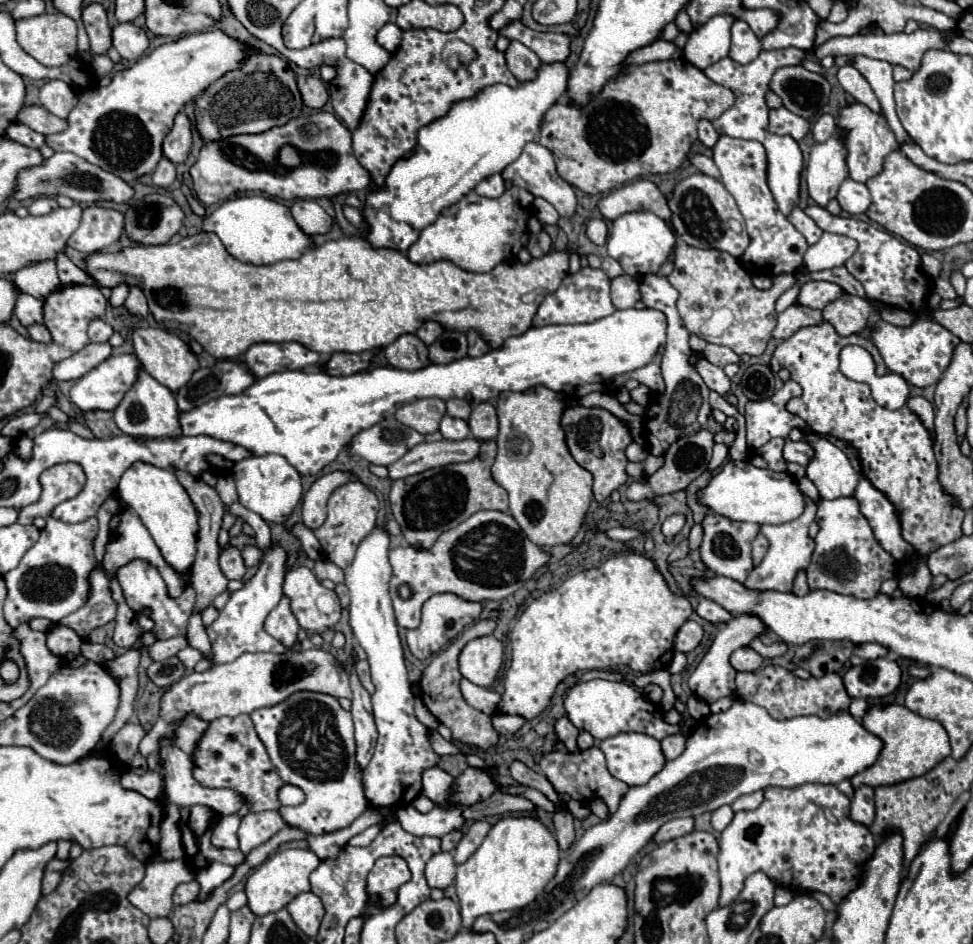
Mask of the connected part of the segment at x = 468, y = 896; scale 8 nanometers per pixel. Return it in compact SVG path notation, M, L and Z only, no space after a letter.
M502 817L486 835L478 851L462 865L458 865L456 875L456 895L460 904L462 926L472 927L472 921L480 915L490 915L498 911L512 911L530 905L546 887L546 883L556 875L560 861L560 849L554 835L534 817Z

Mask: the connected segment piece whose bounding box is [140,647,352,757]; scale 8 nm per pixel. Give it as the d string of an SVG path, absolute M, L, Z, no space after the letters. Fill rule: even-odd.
M308 649L308 651L288 651L282 655L276 653L244 653L232 663L216 665L204 673L190 673L174 683L160 703L160 719L154 727L144 735L140 741L140 753L148 757L156 753L158 741L164 735L170 735L170 721L184 717L186 713L196 713L206 721L214 721L218 717L236 717L242 713L252 713L262 707L278 705L280 701L288 699L292 693L298 691L312 691L312 693L326 693L336 699L348 697L352 699L348 673L334 659L332 653L324 649Z

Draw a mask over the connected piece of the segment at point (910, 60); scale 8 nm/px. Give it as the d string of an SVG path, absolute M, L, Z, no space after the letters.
M918 29L914 33L890 33L890 35L882 35L882 33L858 33L858 35L850 35L850 37L832 37L828 41L824 41L822 45L816 47L816 57L822 59L826 55L832 55L832 57L854 57L854 55L864 55L864 57L872 57L872 59L882 59L882 61L888 61L890 65L902 65L910 71L916 71L920 67L920 61L922 61L922 55L928 51L928 49L944 49L950 41L952 33L940 33L936 29Z

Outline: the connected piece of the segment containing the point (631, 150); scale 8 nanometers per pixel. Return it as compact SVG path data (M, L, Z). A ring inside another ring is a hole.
M686 59L650 61L644 65L632 65L624 75L610 81L600 95L596 95L586 107L570 103L556 103L548 109L544 125L540 129L538 143L544 145L556 161L558 175L572 187L590 195L600 195L624 181L640 175L670 173L686 161L692 141L696 141L696 125L700 117L716 119L734 105L734 93L722 85L716 85Z

